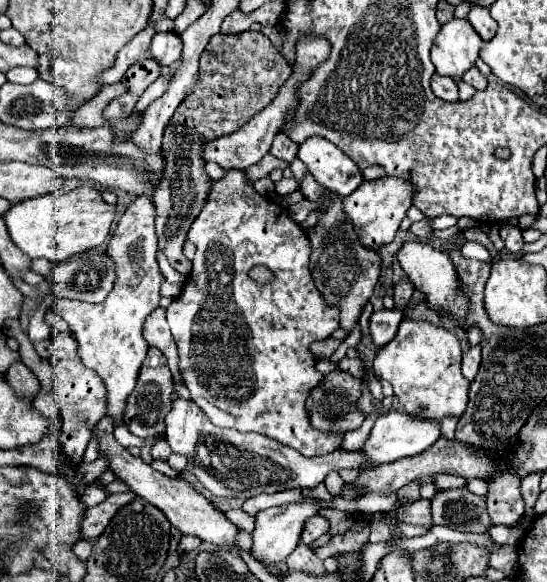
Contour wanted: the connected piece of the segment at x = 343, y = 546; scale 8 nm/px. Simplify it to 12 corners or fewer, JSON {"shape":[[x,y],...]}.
{"shape":[[355,522],[315,550],[321,560],[360,550],[370,527]]}

